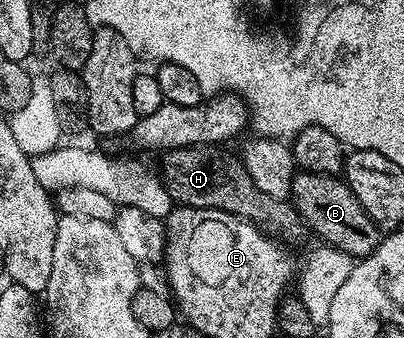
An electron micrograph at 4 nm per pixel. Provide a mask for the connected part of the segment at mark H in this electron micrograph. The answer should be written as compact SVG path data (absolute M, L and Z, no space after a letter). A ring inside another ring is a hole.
M218 146L171 148L161 153L160 179L175 205L187 208L211 208L224 210L241 220L248 220L267 236L279 241L302 240L308 236L306 223L289 200L277 200L272 194L264 194L252 182L241 159L222 156Z

